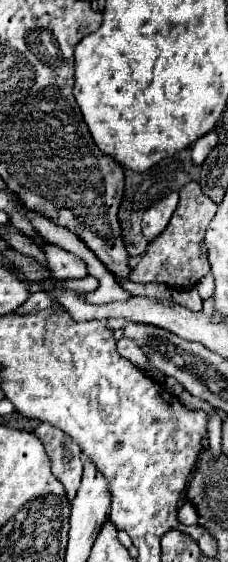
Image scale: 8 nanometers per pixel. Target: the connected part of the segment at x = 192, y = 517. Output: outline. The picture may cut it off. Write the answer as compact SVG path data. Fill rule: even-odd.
M184 501L184 505L180 507L178 511L178 519L184 523L184 525L198 525L198 509L194 507L192 501Z

